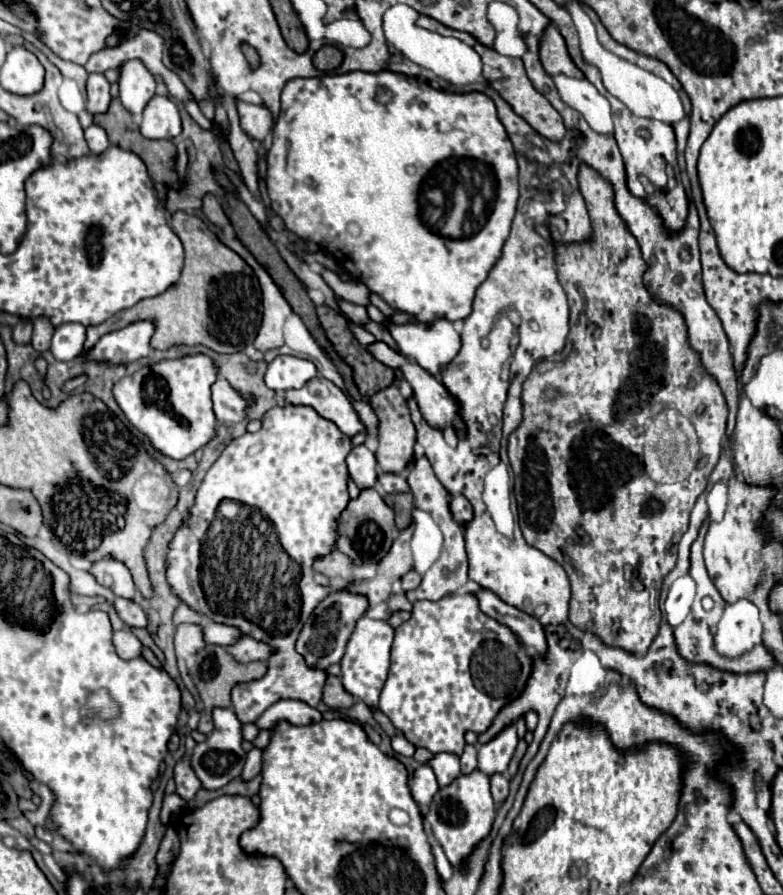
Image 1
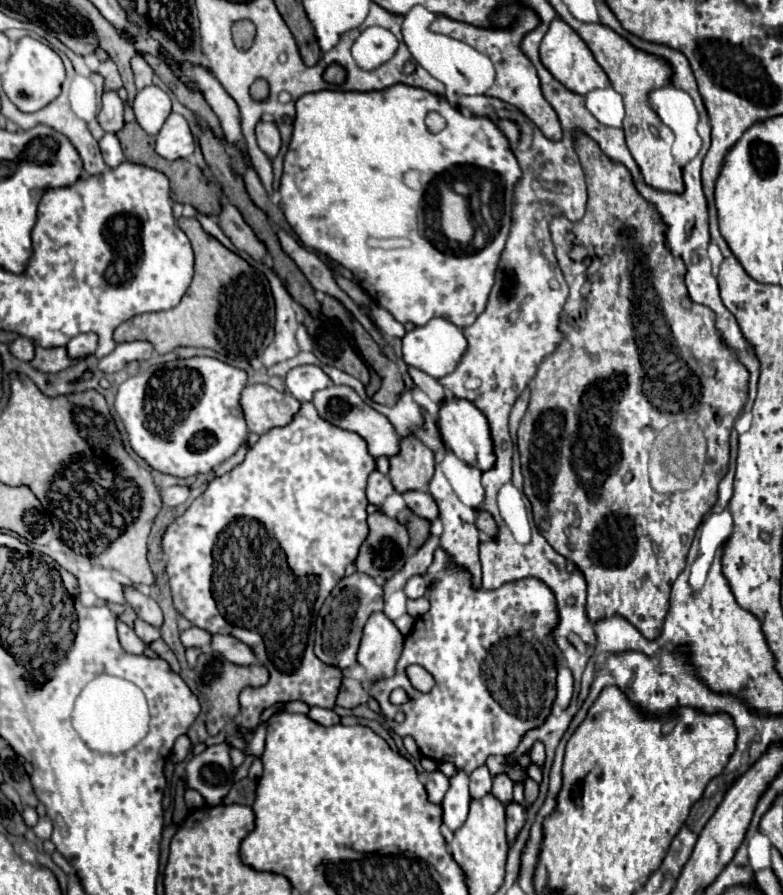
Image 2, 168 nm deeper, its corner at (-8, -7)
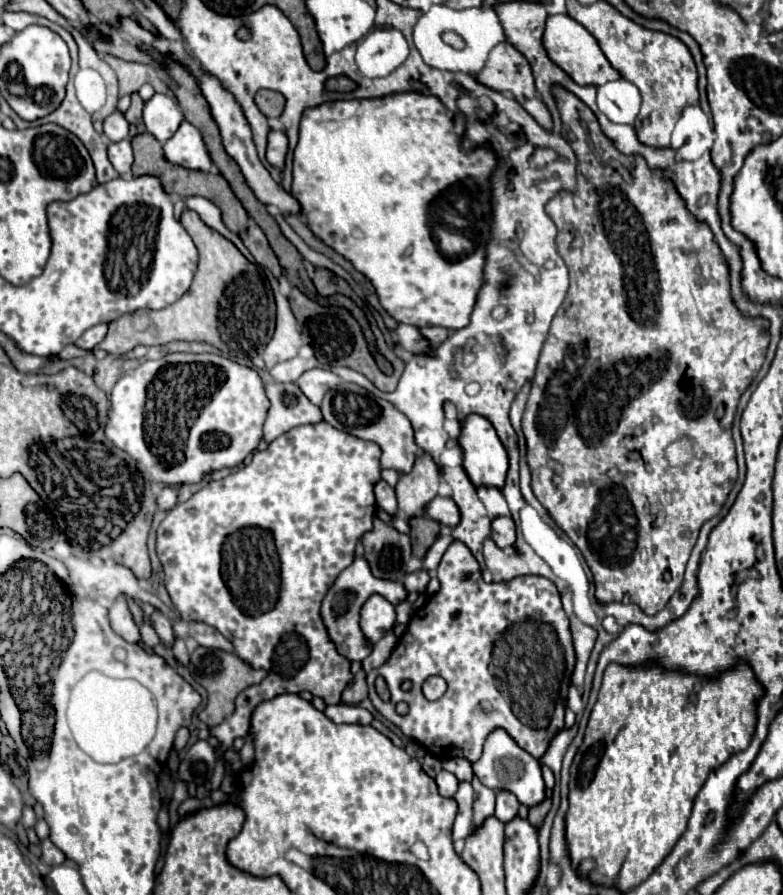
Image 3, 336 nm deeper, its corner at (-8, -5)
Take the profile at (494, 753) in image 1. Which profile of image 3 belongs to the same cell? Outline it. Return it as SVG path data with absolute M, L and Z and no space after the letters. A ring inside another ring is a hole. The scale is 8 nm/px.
M496 790L496 810L494 816L502 822L510 822L518 814L518 798L508 790Z

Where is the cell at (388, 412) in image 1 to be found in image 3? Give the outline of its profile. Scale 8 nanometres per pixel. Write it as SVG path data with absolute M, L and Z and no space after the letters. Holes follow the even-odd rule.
M420 454L412 466L410 472L400 474L398 484L396 484L396 498L398 498L398 508L406 512L408 518L412 516L424 516L424 506L438 494L440 486L440 474L436 462L428 454Z

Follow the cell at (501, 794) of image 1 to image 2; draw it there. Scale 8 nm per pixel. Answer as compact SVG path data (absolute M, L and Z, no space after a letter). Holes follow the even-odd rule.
M516 802L506 806L506 836L508 836L508 844L512 844L520 830L524 828L524 822L526 822L526 814L524 814L524 808L518 806Z

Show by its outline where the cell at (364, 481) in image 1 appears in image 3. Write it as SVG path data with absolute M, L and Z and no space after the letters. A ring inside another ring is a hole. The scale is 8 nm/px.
M380 480L376 486L374 486L374 496L376 496L376 504L378 508L386 510L388 514L396 514L396 494L394 494L394 488L390 488L384 480Z

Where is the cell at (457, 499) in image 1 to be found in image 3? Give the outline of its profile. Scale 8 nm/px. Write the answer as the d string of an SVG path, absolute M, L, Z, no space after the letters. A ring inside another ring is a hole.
M498 516L492 520L492 534L490 538L500 546L500 548L510 548L514 546L516 540L516 530L514 530L514 522L508 516Z

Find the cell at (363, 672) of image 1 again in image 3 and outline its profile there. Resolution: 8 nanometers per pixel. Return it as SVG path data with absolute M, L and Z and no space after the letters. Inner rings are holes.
M378 594L368 598L368 602L362 606L362 612L360 612L360 628L366 636L366 642L370 646L374 646L380 638L386 636L388 630L394 628L394 622L396 622L396 612L394 612L394 606L380 598Z

